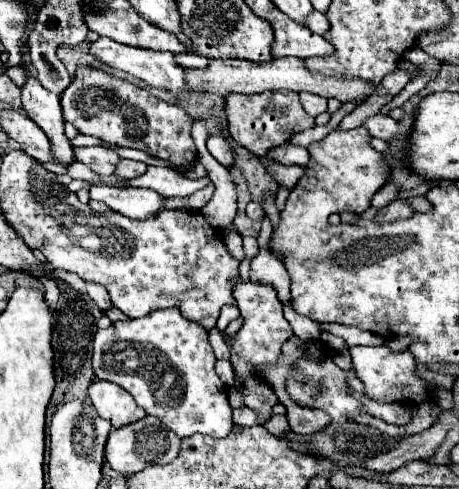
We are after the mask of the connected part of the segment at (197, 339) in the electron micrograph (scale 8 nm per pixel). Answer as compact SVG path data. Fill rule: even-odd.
M178 307L160 309L152 315L140 319L124 319L112 323L108 329L98 329L94 335L92 367L96 379L112 381L126 389L134 401L152 417L158 417L166 427L170 427L178 437L190 437L194 433L204 433L210 437L224 437L232 429L232 409L228 403L228 393L224 383L214 371L214 351L208 343L208 331L198 323L182 317Z

